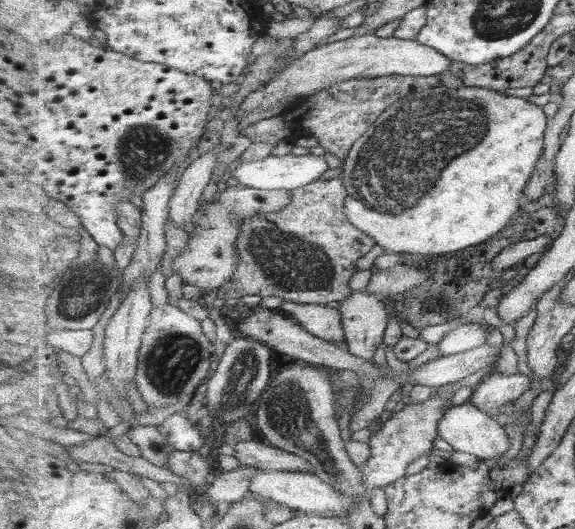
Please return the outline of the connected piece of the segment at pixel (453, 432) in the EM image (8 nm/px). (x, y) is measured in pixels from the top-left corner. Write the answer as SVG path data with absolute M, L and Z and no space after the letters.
M471 402L447 408L439 423L438 434L453 450L473 454L479 460L497 459L509 450L509 434L504 426L501 426L490 414L479 410Z

